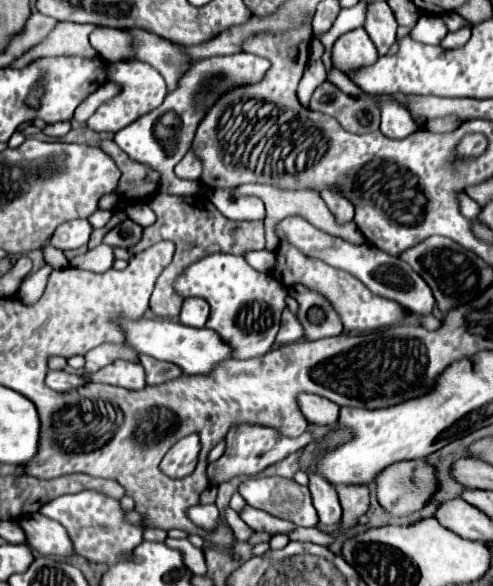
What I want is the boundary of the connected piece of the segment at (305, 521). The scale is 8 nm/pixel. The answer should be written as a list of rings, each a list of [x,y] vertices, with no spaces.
[[[257,477],[241,483],[241,497],[247,505],[267,511],[275,517],[289,519],[299,527],[315,527],[317,515],[311,505],[309,489],[293,479]]]

